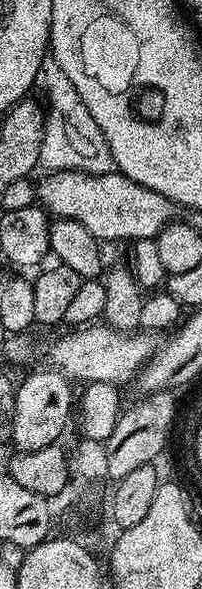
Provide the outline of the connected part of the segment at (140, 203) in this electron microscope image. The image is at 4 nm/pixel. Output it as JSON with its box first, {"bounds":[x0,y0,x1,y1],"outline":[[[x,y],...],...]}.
{"bounds":[36,170,179,244],"outline":[[[55,170],[41,176],[43,178],[36,186],[37,201],[54,218],[67,218],[76,220],[76,224],[84,224],[84,228],[88,228],[88,232],[92,232],[92,236],[102,244],[122,242],[125,238],[157,239],[160,231],[179,217],[177,202],[117,172],[85,174],[79,170]]]}

